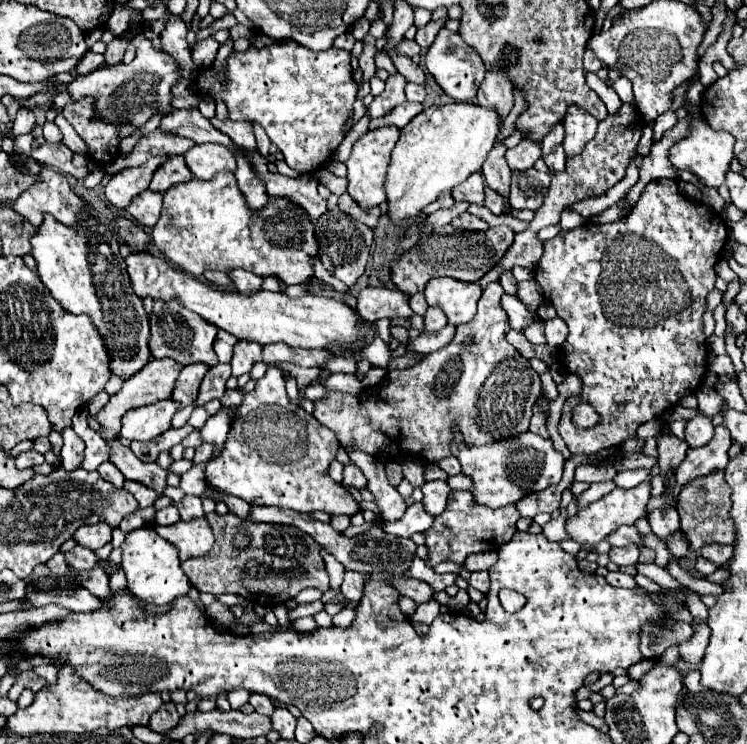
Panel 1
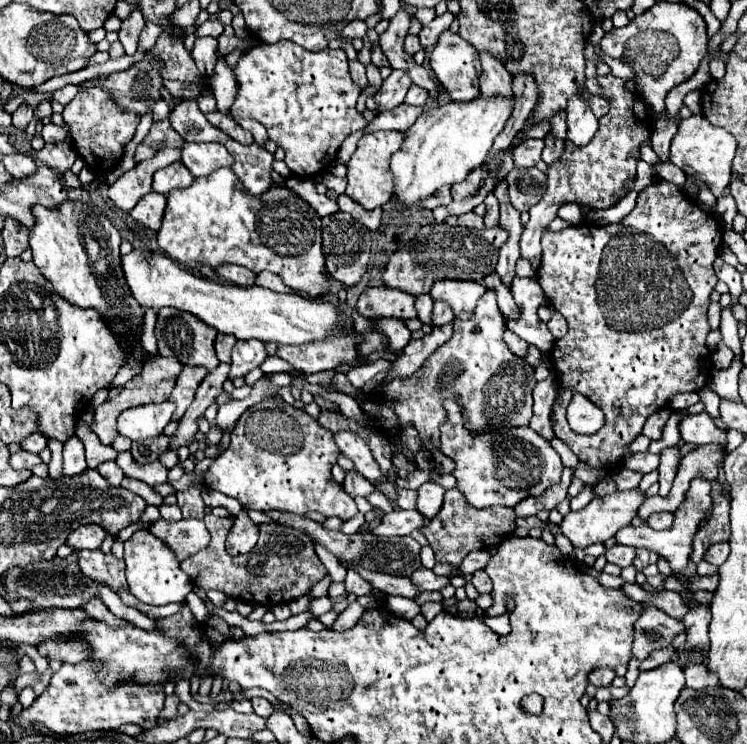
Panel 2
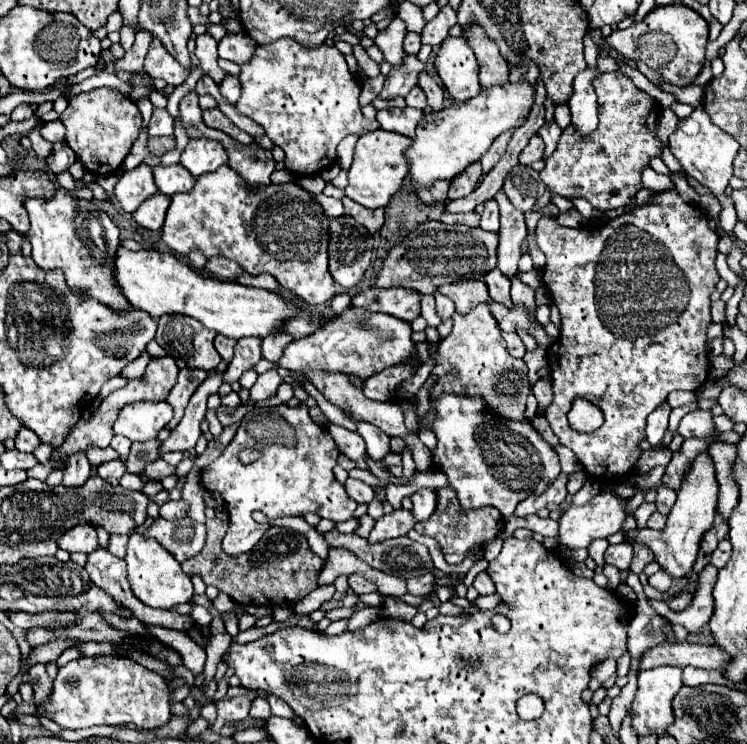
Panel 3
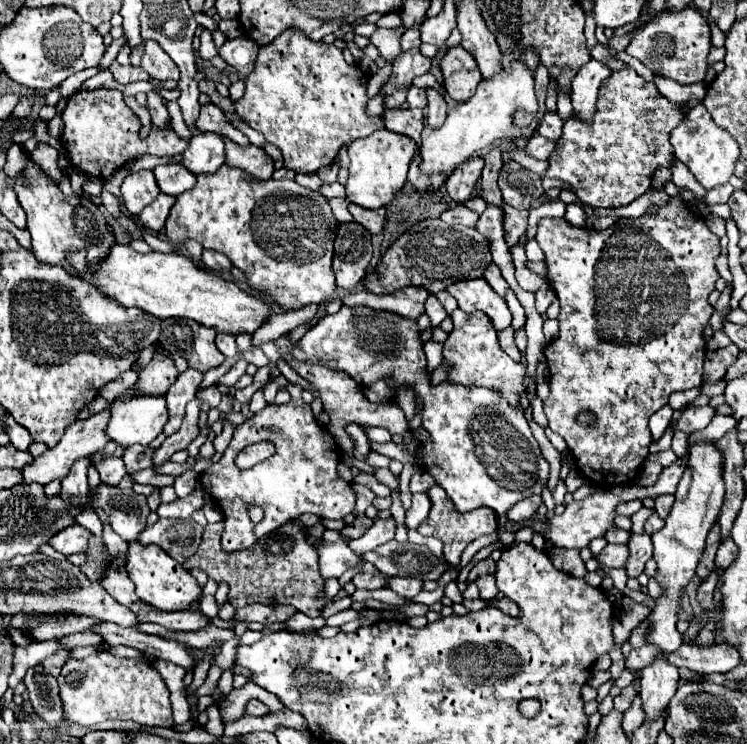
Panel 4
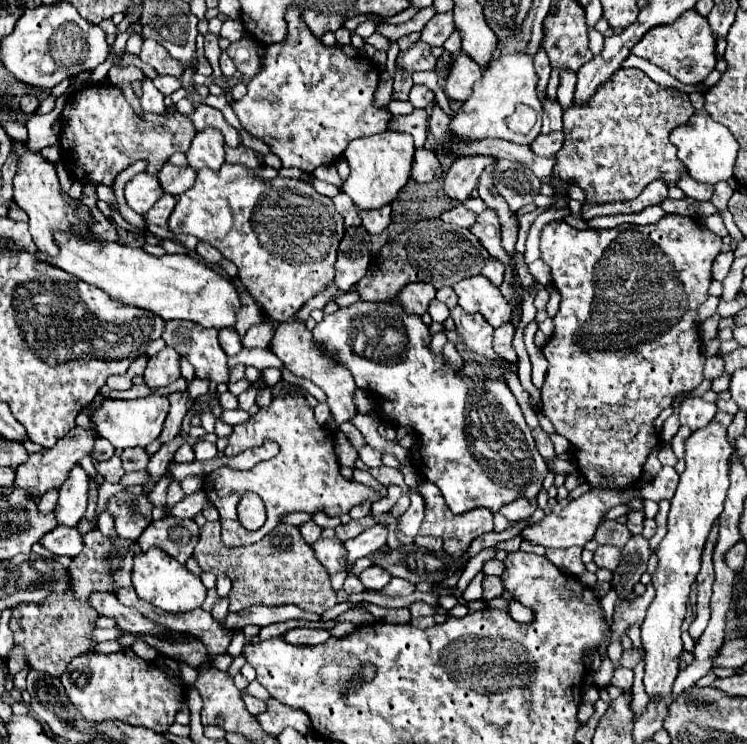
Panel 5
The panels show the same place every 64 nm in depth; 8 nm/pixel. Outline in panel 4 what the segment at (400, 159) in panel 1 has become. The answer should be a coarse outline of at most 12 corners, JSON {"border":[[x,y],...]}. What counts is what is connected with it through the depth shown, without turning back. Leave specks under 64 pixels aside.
{"border":[[534,74],[482,80],[422,130],[422,172],[446,174],[494,140],[538,129]]}

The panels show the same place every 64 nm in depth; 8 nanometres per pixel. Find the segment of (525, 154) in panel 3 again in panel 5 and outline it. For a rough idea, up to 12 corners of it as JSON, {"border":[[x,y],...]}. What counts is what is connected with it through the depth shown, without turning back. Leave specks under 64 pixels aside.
{"border":[[540,134],[532,144],[536,156],[554,156],[564,134]]}

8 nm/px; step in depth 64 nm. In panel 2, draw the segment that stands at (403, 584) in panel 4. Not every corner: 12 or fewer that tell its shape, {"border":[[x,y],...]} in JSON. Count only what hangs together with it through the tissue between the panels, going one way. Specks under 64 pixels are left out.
{"border":[[420,566],[410,580],[420,590],[442,590],[448,576]]}

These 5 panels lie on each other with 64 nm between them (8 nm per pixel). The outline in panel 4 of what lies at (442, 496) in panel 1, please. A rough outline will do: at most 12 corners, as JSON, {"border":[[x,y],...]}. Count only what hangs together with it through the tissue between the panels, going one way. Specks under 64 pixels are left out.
{"border":[[426,492],[412,494],[406,526],[416,528],[430,512]]}

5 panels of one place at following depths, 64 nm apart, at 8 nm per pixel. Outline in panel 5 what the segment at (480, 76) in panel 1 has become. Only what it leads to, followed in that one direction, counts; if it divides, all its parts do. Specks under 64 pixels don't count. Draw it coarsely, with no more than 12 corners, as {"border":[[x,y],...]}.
{"border":[[458,54],[448,66],[444,92],[464,102],[482,70]]}

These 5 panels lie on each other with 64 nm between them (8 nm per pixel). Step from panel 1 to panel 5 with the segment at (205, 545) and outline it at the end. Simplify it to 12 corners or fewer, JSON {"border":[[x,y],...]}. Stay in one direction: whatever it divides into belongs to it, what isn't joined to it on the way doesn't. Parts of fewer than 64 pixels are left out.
{"border":[[194,520],[152,522],[138,546],[162,548],[180,564],[192,556],[200,528]]}

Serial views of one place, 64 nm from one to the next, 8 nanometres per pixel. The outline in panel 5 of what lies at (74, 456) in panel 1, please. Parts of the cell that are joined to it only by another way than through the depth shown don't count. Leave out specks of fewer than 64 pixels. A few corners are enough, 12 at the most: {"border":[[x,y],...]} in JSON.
{"border":[[76,464],[60,486],[56,520],[76,526],[88,504],[88,474]]}

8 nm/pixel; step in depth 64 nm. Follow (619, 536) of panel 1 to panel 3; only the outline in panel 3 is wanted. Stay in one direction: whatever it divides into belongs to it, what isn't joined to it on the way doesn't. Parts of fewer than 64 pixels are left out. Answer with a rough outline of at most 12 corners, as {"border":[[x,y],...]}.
{"border":[[708,452],[688,472],[664,530],[634,528],[674,578],[686,576],[714,522],[718,482]]}

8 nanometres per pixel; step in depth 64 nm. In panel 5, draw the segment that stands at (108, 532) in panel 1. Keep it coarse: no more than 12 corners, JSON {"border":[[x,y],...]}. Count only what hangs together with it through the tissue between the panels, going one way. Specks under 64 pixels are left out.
{"border":[[54,528],[42,546],[56,556],[78,556],[78,528]]}

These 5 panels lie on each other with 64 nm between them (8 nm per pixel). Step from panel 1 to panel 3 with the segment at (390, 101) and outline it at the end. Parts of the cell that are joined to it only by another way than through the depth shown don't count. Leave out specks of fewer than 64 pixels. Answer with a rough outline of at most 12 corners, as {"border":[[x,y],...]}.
{"border":[[410,54],[386,76],[380,98],[406,96],[424,64]]}

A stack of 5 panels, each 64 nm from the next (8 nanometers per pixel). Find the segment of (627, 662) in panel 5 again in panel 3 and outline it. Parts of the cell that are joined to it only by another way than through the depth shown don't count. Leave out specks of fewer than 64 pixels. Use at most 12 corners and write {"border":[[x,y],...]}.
{"border":[[664,642],[642,656],[640,670],[662,664],[722,672],[718,646]]}

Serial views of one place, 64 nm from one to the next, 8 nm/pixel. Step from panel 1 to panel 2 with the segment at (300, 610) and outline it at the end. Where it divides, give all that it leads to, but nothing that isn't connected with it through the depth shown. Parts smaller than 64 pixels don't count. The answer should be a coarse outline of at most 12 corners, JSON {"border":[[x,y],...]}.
{"border":[[327,596],[312,600],[309,611],[320,616],[332,609]]}

